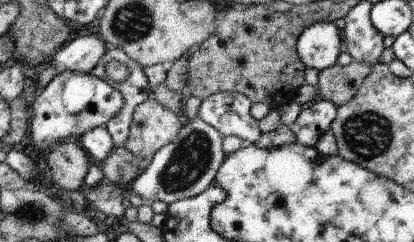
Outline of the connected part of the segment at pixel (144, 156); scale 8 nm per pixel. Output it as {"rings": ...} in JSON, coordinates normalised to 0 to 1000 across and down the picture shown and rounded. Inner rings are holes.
{"rings":[[[374,401],[341,421],[324,471],[300,607],[326,645],[343,711],[365,678],[379,620],[406,599],[440,521],[423,463],[394,446]]]}

